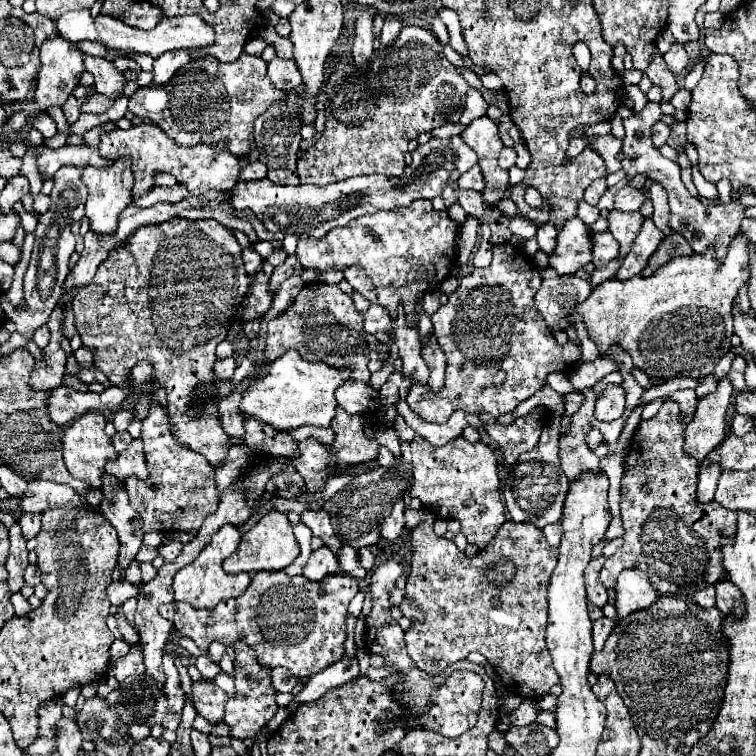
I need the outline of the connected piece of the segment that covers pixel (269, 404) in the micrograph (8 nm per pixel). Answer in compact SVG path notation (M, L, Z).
M289 350L271 362L267 370L267 376L257 378L249 390L243 392L241 412L247 418L257 418L263 424L273 424L281 432L299 426L329 428L337 408L335 390L351 380L349 368L333 368L325 362L307 362L295 350Z

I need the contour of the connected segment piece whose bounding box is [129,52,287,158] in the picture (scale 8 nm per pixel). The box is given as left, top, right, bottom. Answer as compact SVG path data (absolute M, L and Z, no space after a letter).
M243 52L239 60L231 64L221 64L211 56L199 62L191 60L171 78L169 84L151 84L135 90L135 94L129 98L129 112L153 120L167 132L167 136L175 138L183 146L213 146L221 140L229 140L229 144L233 144L231 154L243 158L251 152L255 120L267 112L273 102L285 100L287 92L271 86L271 80L267 78L267 64L261 58Z

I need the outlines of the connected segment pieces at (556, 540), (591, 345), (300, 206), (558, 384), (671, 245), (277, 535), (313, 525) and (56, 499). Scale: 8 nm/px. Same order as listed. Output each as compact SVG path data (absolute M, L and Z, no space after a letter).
M560 522L549 524L542 529L547 542L551 546L559 546L561 544L561 536L563 536L563 528Z
M579 321L575 325L575 330L578 334L577 336L579 336L579 339L581 340L582 356L584 358L584 362L593 362L593 360L596 360L599 357L597 345L587 335L587 331L585 330L585 325L583 322Z
M431 138L427 144L419 146L413 152L413 162L405 168L403 176L355 176L343 182L327 186L279 186L271 180L239 180L231 190L233 210L253 210L253 214L263 222L271 232L295 234L299 238L323 238L331 228L345 226L349 220L375 214L379 210L393 210L397 206L409 206L417 198L435 198L447 184L457 182L471 166L477 164L473 150L459 138Z
M553 372L553 374L549 374L549 376L547 376L547 384L549 384L555 392L559 392L561 396L563 396L563 394L573 392L573 388L571 388L569 380L567 380L567 378L565 378L565 374L561 374L561 372Z
M671 234L667 236L659 248L655 250L655 254L649 258L647 268L641 272L641 276L653 276L661 266L665 266L671 258L675 256L683 256L683 254L691 254L691 246L689 242L681 236L681 234Z
M271 510L267 516L263 516L249 532L243 534L237 550L223 562L223 570L227 574L237 572L249 572L255 574L259 570L283 570L299 556L299 544L293 536L293 526L289 524L287 516L283 512Z
M305 510L303 514L301 514L301 522L303 524L307 524L309 528L311 528L311 532L313 532L313 536L319 536L323 542L325 542L325 546L335 554L335 556L339 556L339 552L341 552L341 542L339 542L339 538L335 536L335 532L333 532L333 526L331 526L331 520L329 520L329 514L325 512L325 510Z
M31 480L27 484L27 490L19 502L23 512L43 512L49 506L59 506L59 504L67 504L67 502L75 502L81 504L83 498L79 498L73 488L65 486L65 484L55 484L55 482L47 482L47 480Z

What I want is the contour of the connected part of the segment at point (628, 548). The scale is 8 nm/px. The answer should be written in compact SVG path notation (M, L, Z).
M663 402L659 412L651 420L643 420L639 432L631 440L631 452L623 476L621 486L621 518L625 524L623 540L625 544L619 548L617 554L607 558L601 568L601 582L605 588L613 588L620 572L625 568L637 568L647 572L651 586L659 596L681 596L693 594L701 586L715 586L717 582L727 578L727 570L723 566L721 554L721 536L735 536L737 530L737 512L723 510L717 502L707 506L699 506L695 502L695 486L697 486L697 470L699 460L687 456L683 452L683 432L685 426L681 424L681 412L677 402Z

